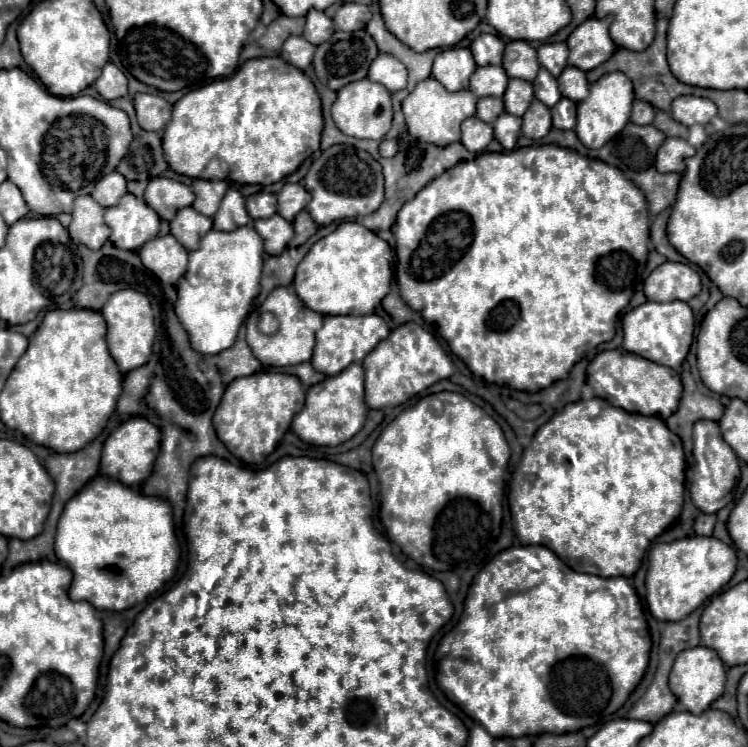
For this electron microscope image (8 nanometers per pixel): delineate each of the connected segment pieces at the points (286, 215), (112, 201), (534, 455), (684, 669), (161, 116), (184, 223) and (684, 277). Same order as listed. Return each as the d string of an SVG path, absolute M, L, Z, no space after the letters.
M287 183L279 193L277 193L277 213L283 219L289 219L289 223L295 219L295 215L307 207L309 203L309 193L301 183Z
M113 171L109 175L105 175L105 179L101 179L101 183L97 183L97 187L93 189L91 197L101 205L101 207L113 207L119 203L119 199L127 193L127 181L121 173Z
M593 397L589 401L577 401L577 403L569 403L565 405L565 409L561 413L557 413L551 421L547 421L533 437L531 447L525 449L521 465L517 467L511 485L509 485L509 509L513 515L513 523L515 523L515 535L523 545L545 545L549 549L553 549L553 553L563 559L569 567L573 567L575 571L581 573L591 573L591 575L601 575L601 577L633 577L635 571L641 567L643 555L647 551L647 547L651 545L651 541L655 537L659 537L669 525L673 525L679 515L681 515L681 507L683 507L683 493L685 493L685 470L687 468L685 455L683 455L683 445L681 439L671 433L665 425L663 419L659 417L645 417L645 415L635 415L635 413L627 413L623 409L617 409L613 405L609 405L605 399Z
M693 647L679 653L669 675L669 689L679 699L679 703L685 705L689 713L699 715L701 711L709 709L711 703L723 693L723 687L725 687L725 665L721 663L719 655L713 649Z
M137 93L133 105L137 111L137 121L145 131L161 133L171 119L171 105L159 95Z
M183 207L177 211L177 217L171 221L171 235L187 249L195 251L199 247L201 237L213 227L213 221L197 211L193 207Z
M665 261L645 279L643 289L649 301L689 301L701 291L701 279L689 265Z

